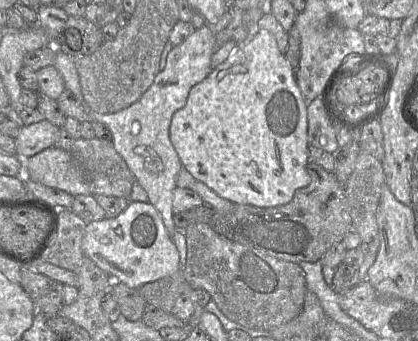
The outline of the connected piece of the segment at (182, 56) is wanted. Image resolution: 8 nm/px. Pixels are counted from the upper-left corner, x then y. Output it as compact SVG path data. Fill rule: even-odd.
M206 24L195 29L181 44L172 47L165 68L159 71L139 100L128 108L112 114L99 114L92 112L83 102L89 121L100 122L110 130L111 143L126 162L135 181L146 191L149 203L161 215L170 237L176 230L172 212L173 190L182 166L169 138L170 122L174 112L185 105L190 89L205 79L213 69L211 57L216 50L215 34Z

